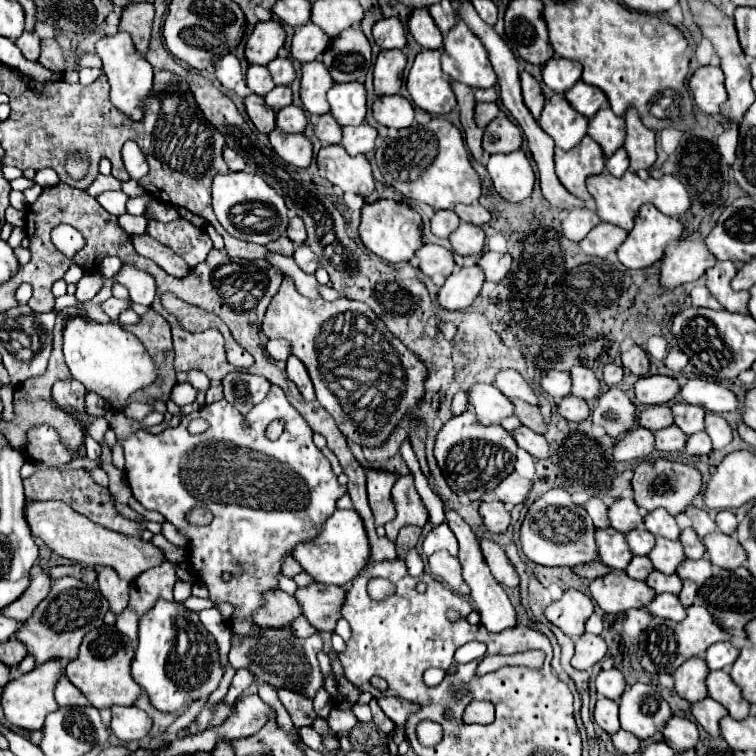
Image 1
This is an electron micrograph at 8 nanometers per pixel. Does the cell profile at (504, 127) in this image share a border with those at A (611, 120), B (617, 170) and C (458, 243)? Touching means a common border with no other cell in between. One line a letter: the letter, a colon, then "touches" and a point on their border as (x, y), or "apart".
A: apart
B: apart
C: apart

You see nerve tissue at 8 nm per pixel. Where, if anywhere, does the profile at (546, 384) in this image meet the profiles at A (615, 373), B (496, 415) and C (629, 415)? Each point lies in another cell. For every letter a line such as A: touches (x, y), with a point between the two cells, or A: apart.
A: apart
B: apart
C: apart

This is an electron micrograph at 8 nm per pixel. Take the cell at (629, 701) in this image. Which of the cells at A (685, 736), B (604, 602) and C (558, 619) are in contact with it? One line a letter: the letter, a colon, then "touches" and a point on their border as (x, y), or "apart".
A: touches (665, 722)
B: apart
C: apart

